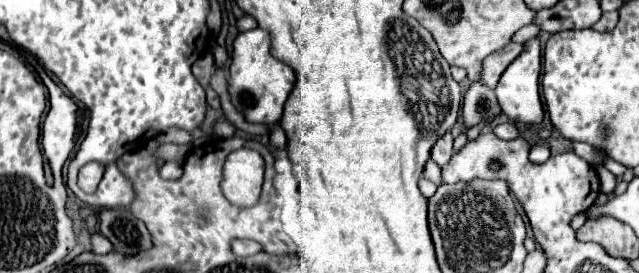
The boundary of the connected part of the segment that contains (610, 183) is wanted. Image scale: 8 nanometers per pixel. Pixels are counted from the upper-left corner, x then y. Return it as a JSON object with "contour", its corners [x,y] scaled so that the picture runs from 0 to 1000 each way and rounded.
{"contour":[[[931,615],[934,637],[937,637],[937,659],[941,659],[941,703],[947,703],[950,718],[959,718],[962,711],[962,681],[966,681],[966,645],[950,630],[950,615]]]}

